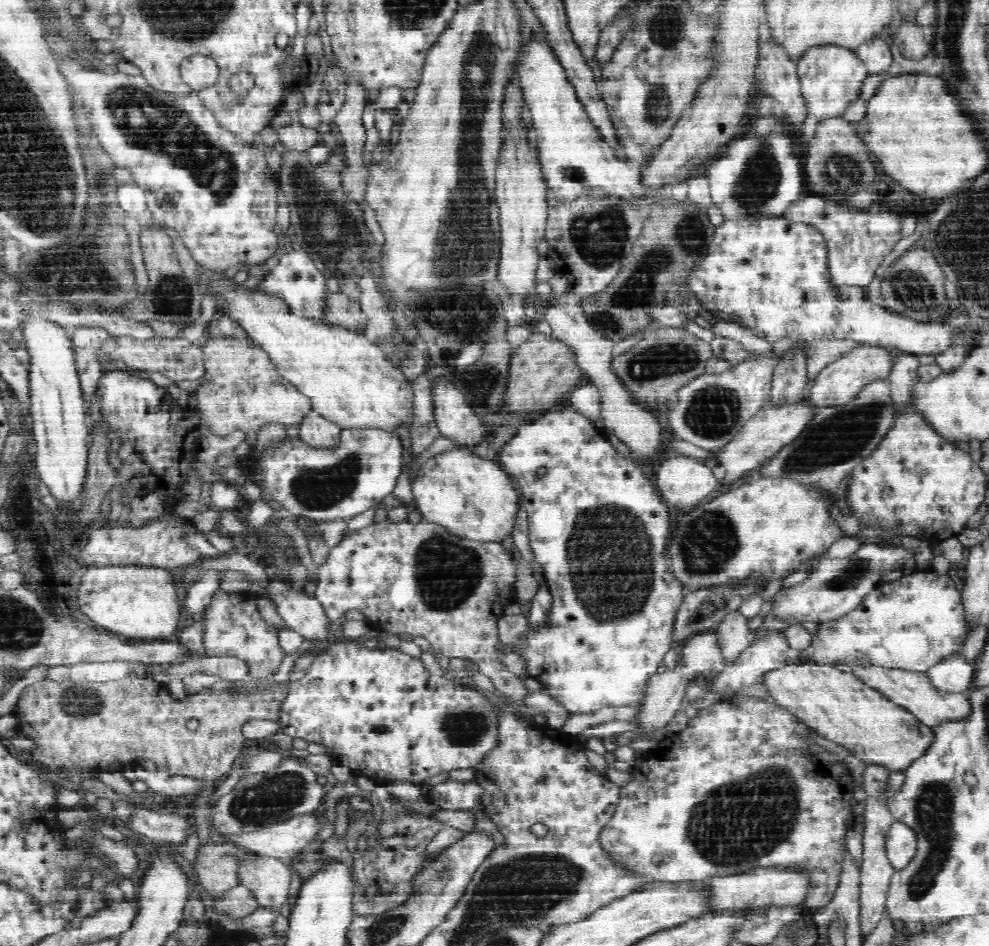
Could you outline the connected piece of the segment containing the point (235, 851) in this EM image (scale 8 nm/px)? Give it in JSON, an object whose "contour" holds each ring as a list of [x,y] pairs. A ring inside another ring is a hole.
{"contour":[[[207,842],[198,848],[194,869],[205,888],[220,893],[239,884],[236,860],[247,853],[232,844]]]}

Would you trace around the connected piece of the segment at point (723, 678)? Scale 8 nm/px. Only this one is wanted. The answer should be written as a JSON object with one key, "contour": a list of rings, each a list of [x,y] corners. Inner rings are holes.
{"contour":[[[768,630],[762,638],[752,639],[748,648],[745,648],[744,652],[739,654],[739,657],[731,665],[726,665],[724,672],[719,673],[712,682],[709,682],[711,689],[719,688],[719,690],[725,690],[729,697],[734,696],[734,690],[738,690],[740,686],[752,684],[767,672],[794,663],[796,656],[798,653],[796,653],[796,649],[790,646],[784,630]]]}

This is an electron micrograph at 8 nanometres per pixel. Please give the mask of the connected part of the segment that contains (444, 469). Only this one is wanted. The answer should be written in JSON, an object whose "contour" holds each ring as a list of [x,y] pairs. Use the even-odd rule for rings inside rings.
{"contour":[[[454,448],[426,458],[416,476],[411,482],[413,506],[419,509],[424,519],[447,526],[450,533],[478,541],[502,541],[512,532],[519,505],[518,494],[512,487],[510,475],[494,459],[474,455],[468,448]]]}

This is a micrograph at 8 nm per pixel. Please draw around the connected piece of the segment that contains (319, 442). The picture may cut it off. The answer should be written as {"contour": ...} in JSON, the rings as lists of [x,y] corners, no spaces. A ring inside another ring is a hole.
{"contour":[[[313,410],[302,422],[297,439],[316,450],[335,451],[341,443],[342,429]]]}

